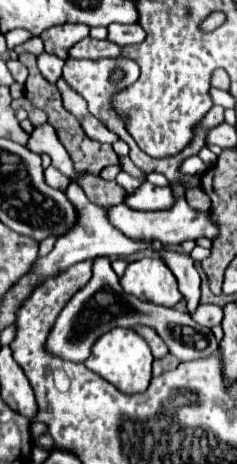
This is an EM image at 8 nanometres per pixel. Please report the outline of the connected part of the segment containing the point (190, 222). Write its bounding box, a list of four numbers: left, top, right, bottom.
[107,183,217,246]

